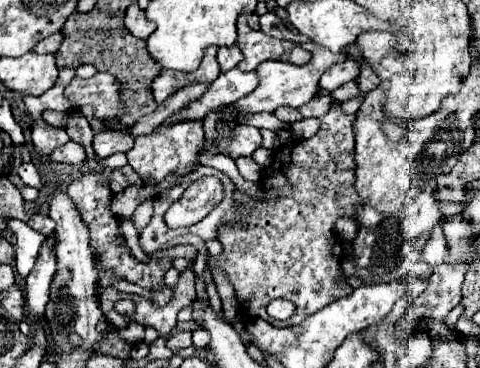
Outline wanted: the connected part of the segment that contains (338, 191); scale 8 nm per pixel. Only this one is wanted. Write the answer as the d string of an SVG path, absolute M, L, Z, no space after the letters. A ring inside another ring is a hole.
M334 100L330 110L318 118L320 130L312 138L300 138L292 144L280 146L274 156L272 164L266 166L260 190L264 192L262 198L252 198L240 190L234 190L234 200L242 206L248 206L248 218L244 222L238 222L230 228L222 228L218 234L218 240L224 248L220 256L210 256L208 268L220 268L226 278L230 280L238 310L244 318L262 318L270 324L276 324L278 328L296 326L302 320L306 320L310 314L322 310L326 304L348 296L352 292L352 286L346 282L342 270L340 270L340 256L338 256L338 242L334 236L334 222L338 218L356 218L360 196L354 190L354 178L356 178L356 162L354 162L354 122L356 114L346 114L342 110L342 102ZM274 298L288 298L296 304L296 314L288 320L274 320L268 316L266 306Z

